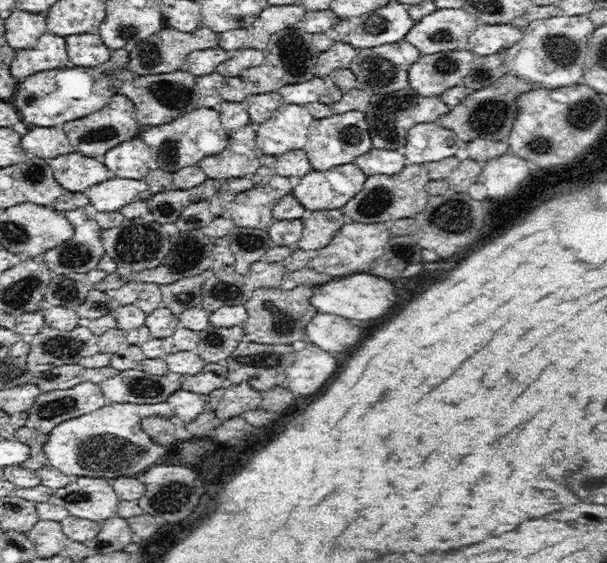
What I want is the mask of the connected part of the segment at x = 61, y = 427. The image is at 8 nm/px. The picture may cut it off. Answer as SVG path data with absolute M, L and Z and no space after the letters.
M167 401L143 404L107 402L104 407L92 411L92 413L86 413L86 415L62 421L48 434L48 441L44 445L47 461L50 465L58 468L64 475L99 477L107 479L109 482L122 476L143 473L150 469L158 459L162 459L166 453L164 445L154 443L152 438L141 428L142 419L149 415L171 417L175 415L175 411L170 410Z

